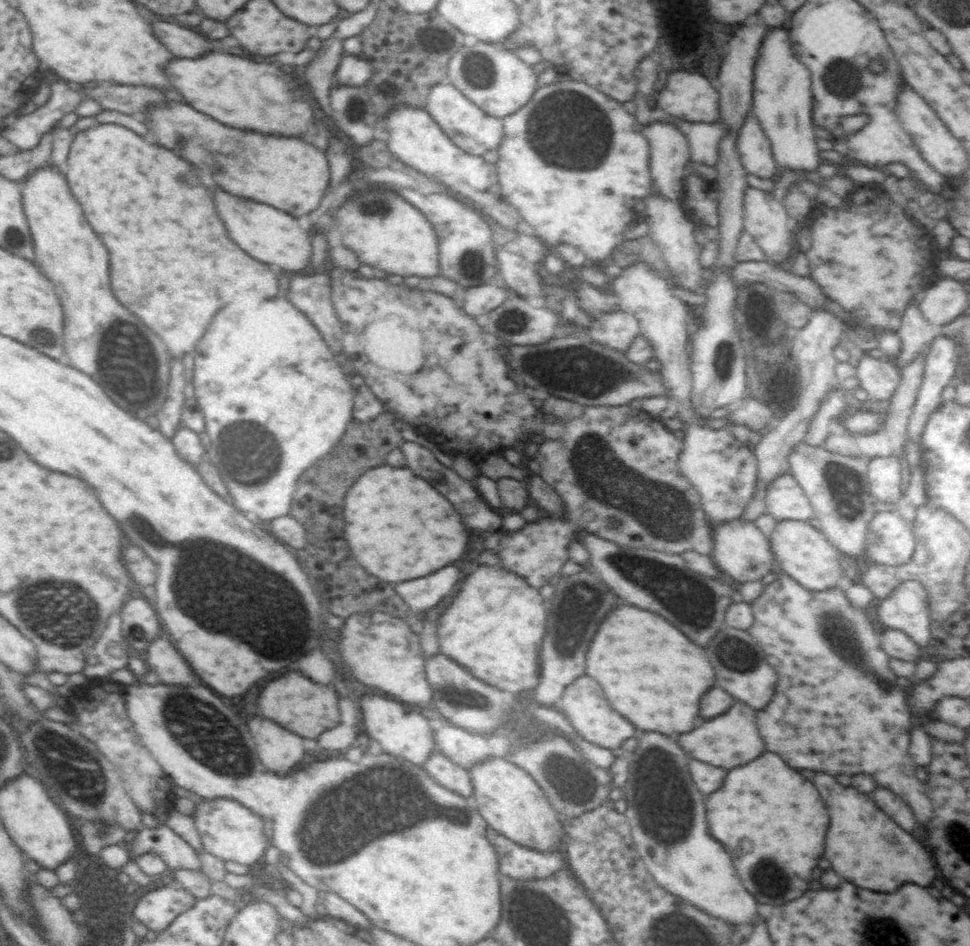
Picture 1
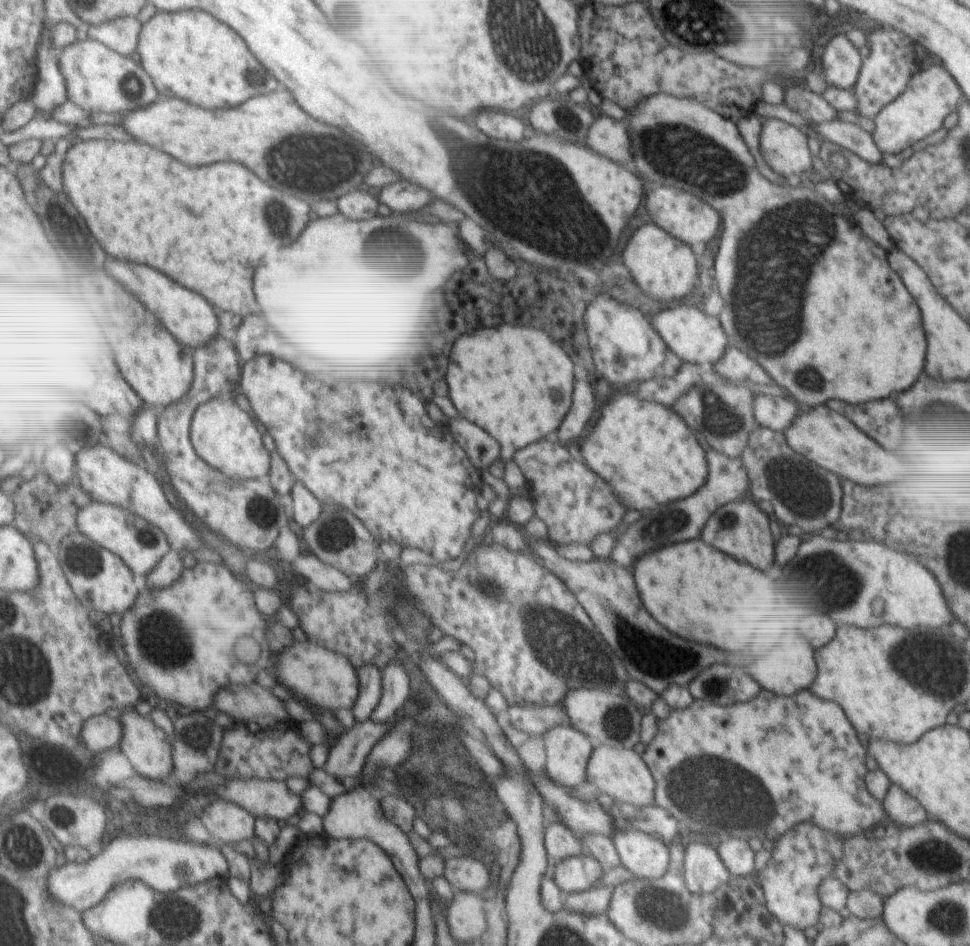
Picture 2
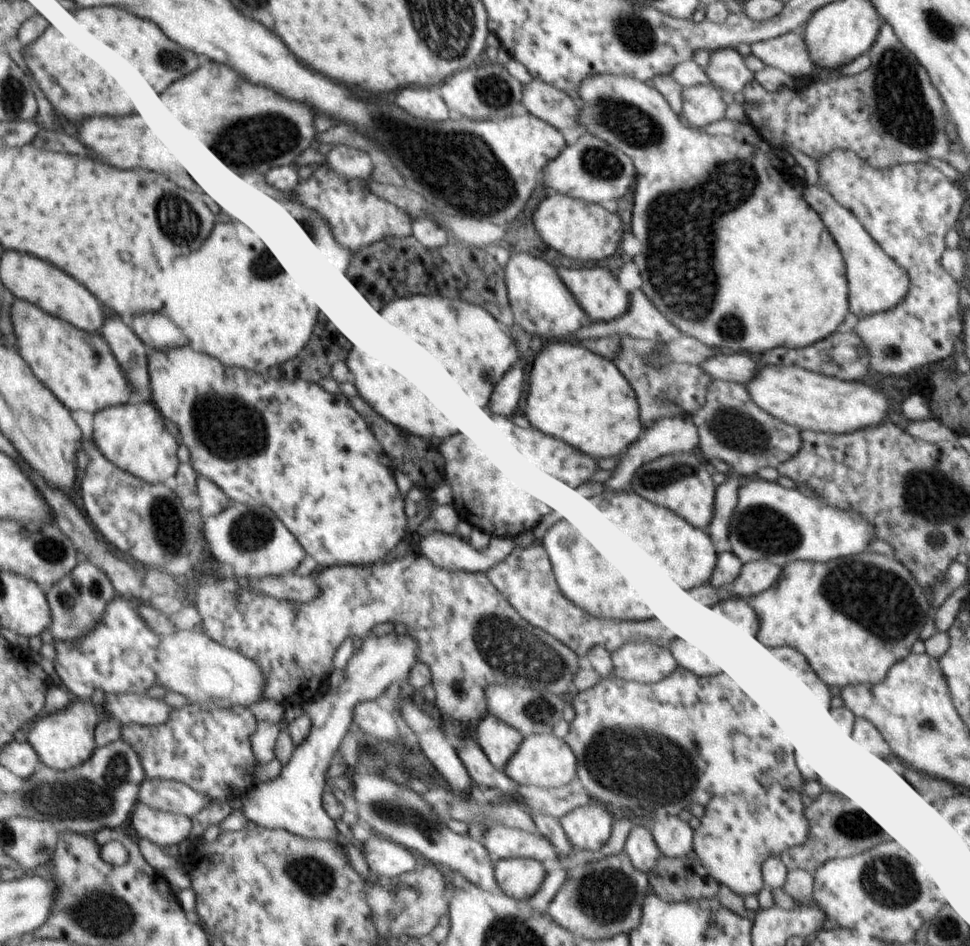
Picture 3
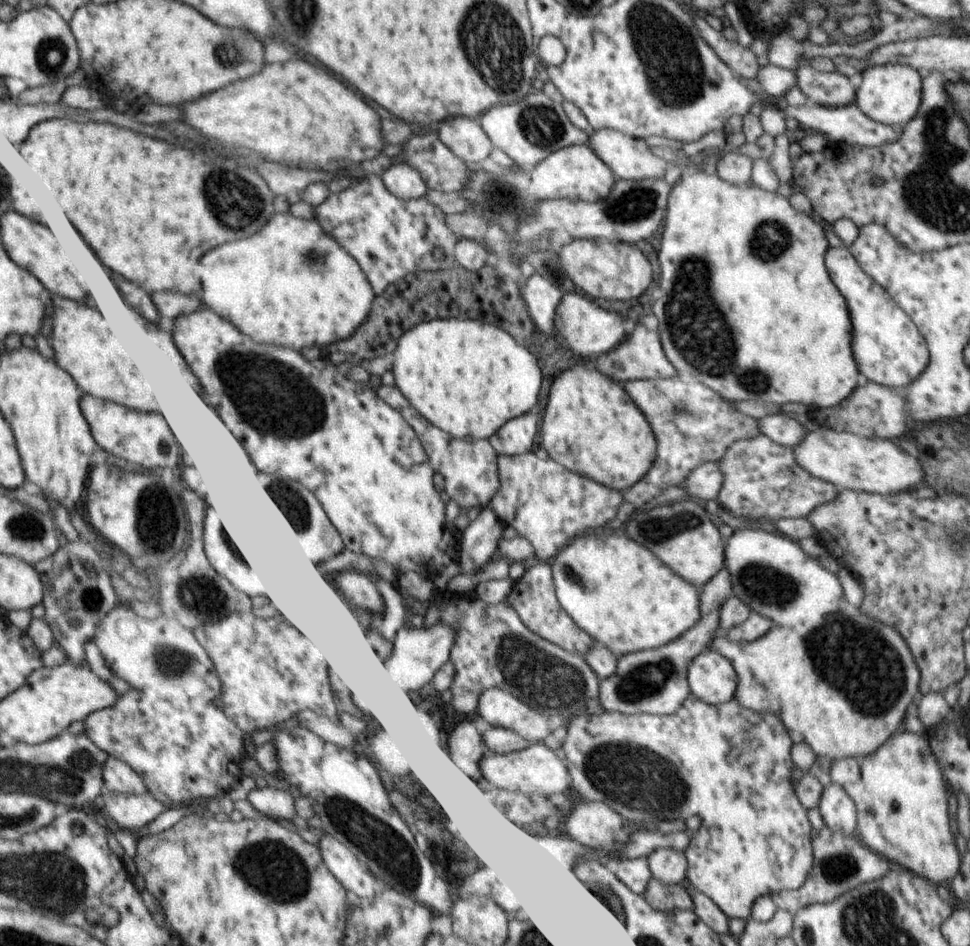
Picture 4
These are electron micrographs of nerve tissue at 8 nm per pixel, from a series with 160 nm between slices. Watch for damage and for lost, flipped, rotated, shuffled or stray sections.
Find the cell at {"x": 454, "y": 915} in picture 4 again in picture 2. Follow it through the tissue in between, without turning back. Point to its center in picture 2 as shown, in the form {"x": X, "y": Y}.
{"x": 573, "y": 875}

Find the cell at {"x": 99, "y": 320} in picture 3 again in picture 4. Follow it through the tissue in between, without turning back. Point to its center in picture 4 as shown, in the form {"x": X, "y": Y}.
{"x": 40, "y": 250}

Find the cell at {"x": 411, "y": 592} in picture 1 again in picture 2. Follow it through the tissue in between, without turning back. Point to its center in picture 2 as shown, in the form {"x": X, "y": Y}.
{"x": 572, "y": 428}

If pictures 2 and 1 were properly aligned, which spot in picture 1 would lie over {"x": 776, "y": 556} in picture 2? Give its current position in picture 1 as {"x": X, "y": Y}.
{"x": 631, "y": 737}

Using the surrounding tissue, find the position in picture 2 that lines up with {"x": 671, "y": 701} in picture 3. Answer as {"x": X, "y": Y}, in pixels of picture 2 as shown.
{"x": 737, "y": 731}

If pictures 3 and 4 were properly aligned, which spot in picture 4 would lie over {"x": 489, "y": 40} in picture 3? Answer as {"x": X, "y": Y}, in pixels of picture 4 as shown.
{"x": 541, "y": 68}

